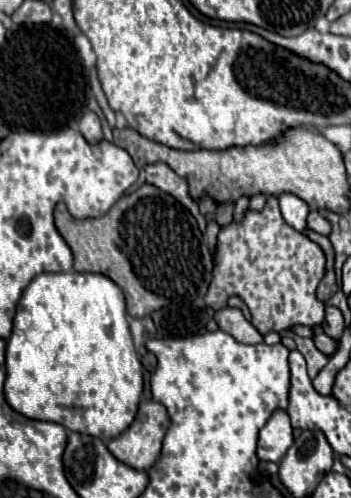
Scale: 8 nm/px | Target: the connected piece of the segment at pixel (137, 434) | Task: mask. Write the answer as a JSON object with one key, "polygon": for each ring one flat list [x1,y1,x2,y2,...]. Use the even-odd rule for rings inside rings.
{"polygon":[[147,401,139,405,139,413,131,427,113,439,107,447,125,465,147,471,159,459,163,437,169,429,169,415,161,403]]}

